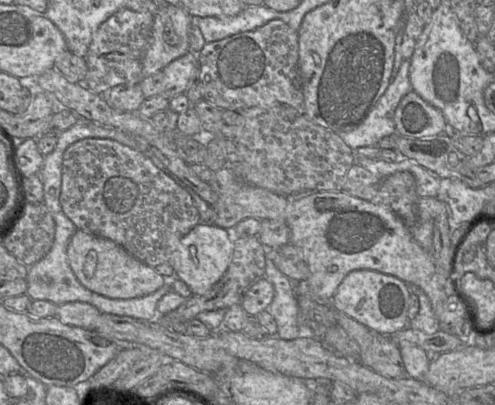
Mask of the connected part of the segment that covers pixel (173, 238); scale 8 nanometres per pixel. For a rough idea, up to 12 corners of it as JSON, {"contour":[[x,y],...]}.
{"contour":[[108,138],[63,153],[60,204],[166,278],[190,194]]}

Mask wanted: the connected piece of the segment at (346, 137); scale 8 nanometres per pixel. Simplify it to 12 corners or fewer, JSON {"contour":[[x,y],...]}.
{"contour":[[410,61],[392,76],[367,117],[337,133],[353,150],[396,134],[395,109],[412,90]]}

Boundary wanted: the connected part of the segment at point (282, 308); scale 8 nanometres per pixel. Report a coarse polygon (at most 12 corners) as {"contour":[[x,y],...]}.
{"contour":[[268,258],[263,277],[274,287],[265,311],[276,336],[300,338],[299,306],[293,282]]}

